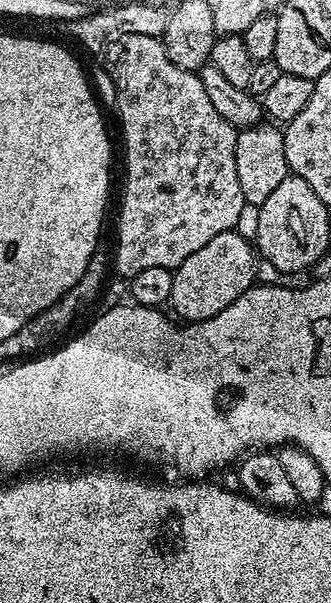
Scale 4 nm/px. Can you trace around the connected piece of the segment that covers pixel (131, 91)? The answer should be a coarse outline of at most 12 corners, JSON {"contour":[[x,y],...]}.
{"contour":[[152,35],[105,42],[126,182],[112,265],[234,231],[235,129]]}

